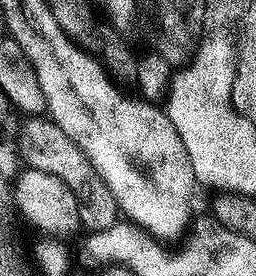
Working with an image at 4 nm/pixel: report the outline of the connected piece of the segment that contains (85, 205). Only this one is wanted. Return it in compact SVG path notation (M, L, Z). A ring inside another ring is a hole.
M26 126L20 137L20 151L26 161L25 164L29 168L55 175L61 181L64 178L64 169L72 169L72 173L74 173L74 169L76 171L82 171L84 165L90 167L88 168L86 181L82 185L78 185L77 188L76 185L73 185L69 189L76 193L77 199L80 202L79 214L81 226L83 228L86 227L86 230L89 232L98 232L100 230L106 230L117 222L118 217L116 215L118 216L120 210L115 201L115 197L108 191L107 185L100 180L98 172L91 166L90 161L83 155L79 146L73 141L73 138L64 135L61 129L56 127L48 133L35 133L32 126ZM70 161L74 161L76 167L70 165Z

